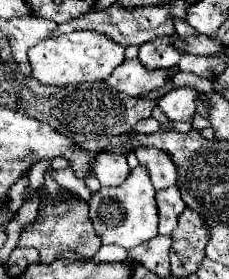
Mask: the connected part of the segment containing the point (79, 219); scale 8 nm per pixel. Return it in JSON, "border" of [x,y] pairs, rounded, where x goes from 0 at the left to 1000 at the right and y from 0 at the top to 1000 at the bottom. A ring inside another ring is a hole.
{"border":[[[310,706],[293,720],[205,728],[197,742],[179,742],[153,792],[92,828],[74,885],[153,885],[179,914],[179,943],[231,943],[284,900],[319,900],[362,921],[406,921],[441,885],[441,849],[424,849],[397,806],[380,720]]]}

